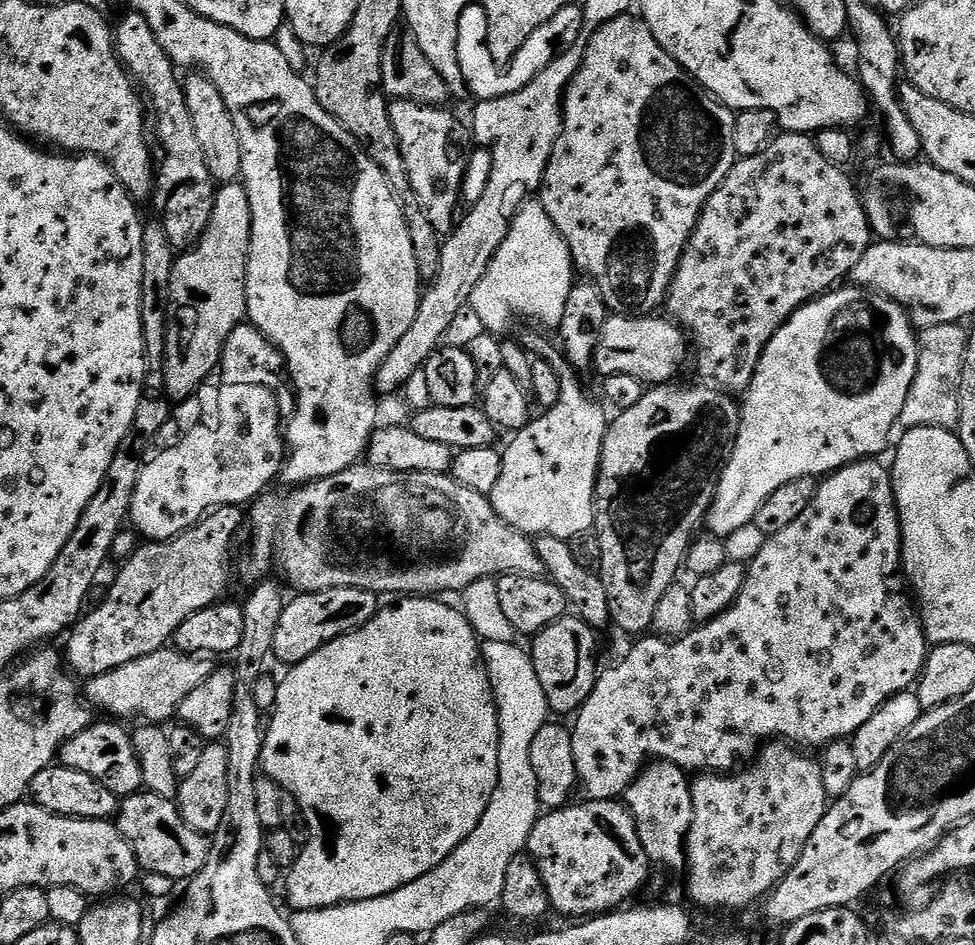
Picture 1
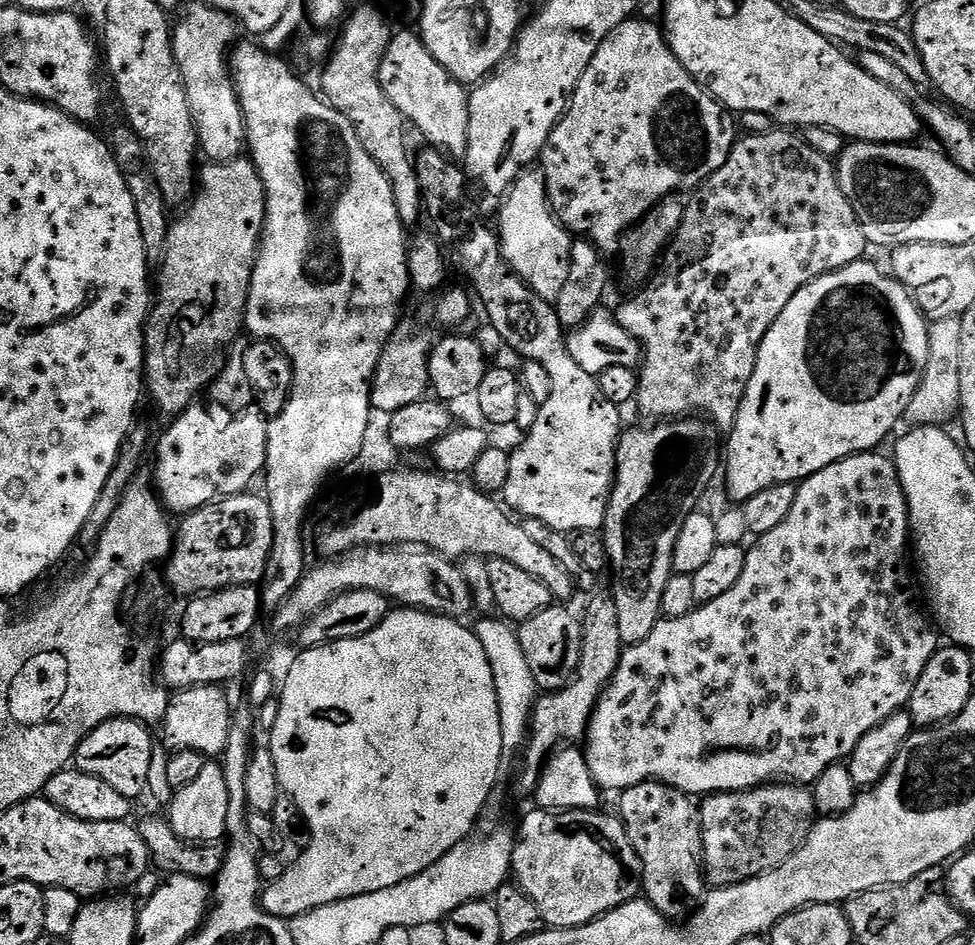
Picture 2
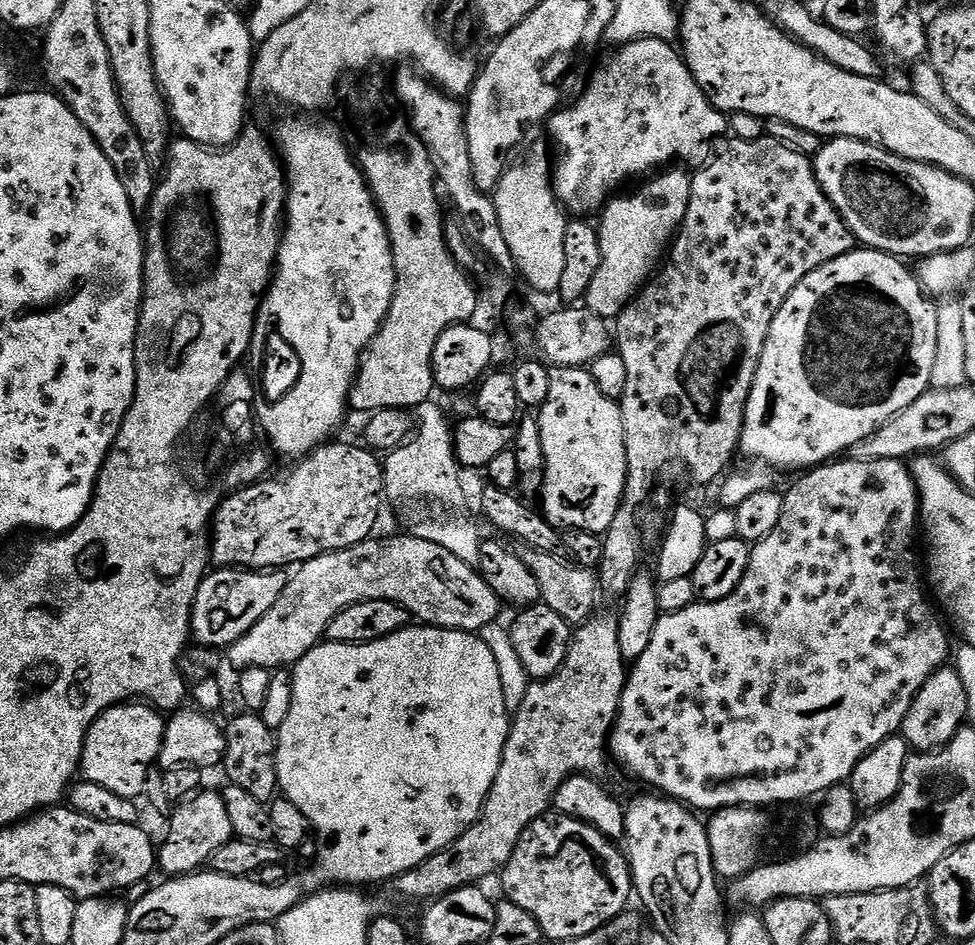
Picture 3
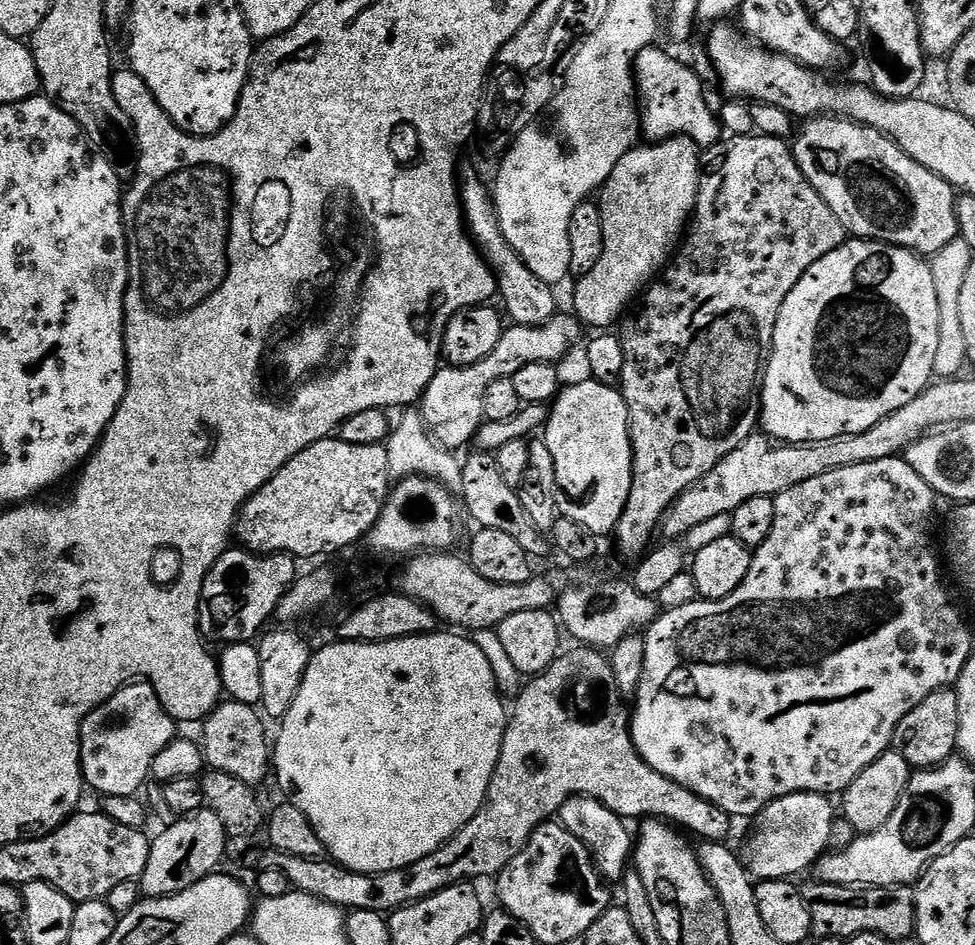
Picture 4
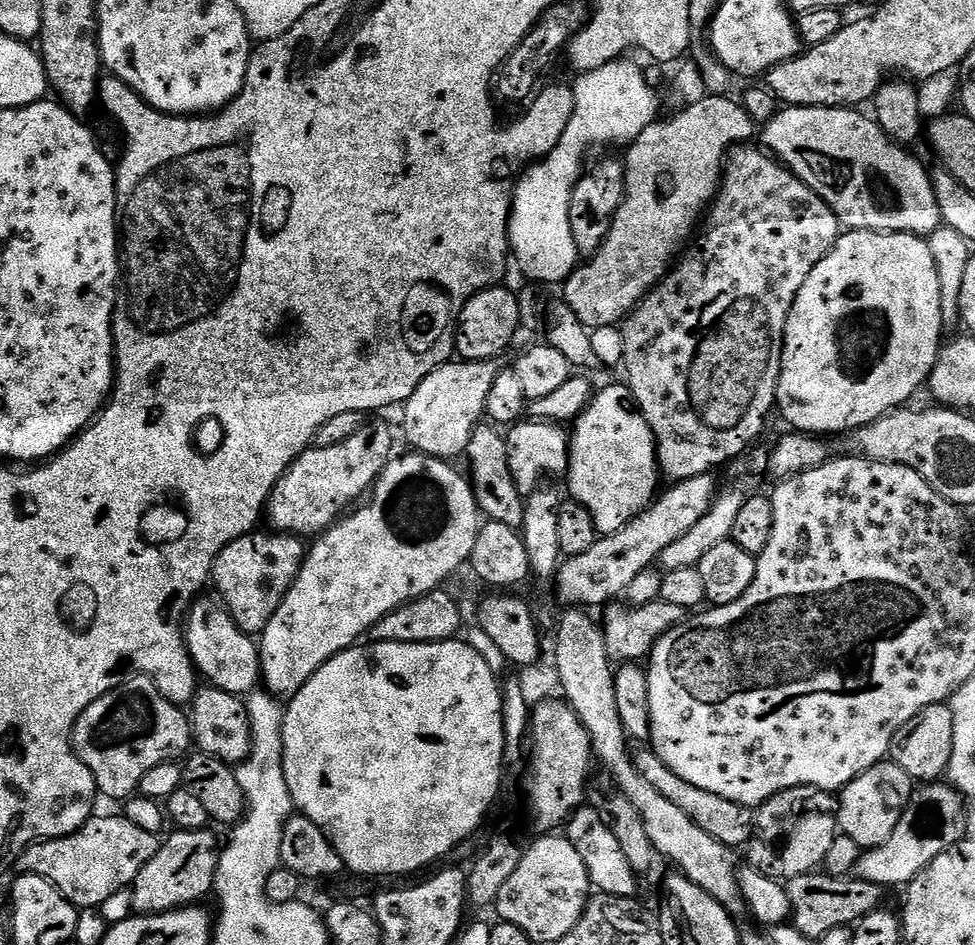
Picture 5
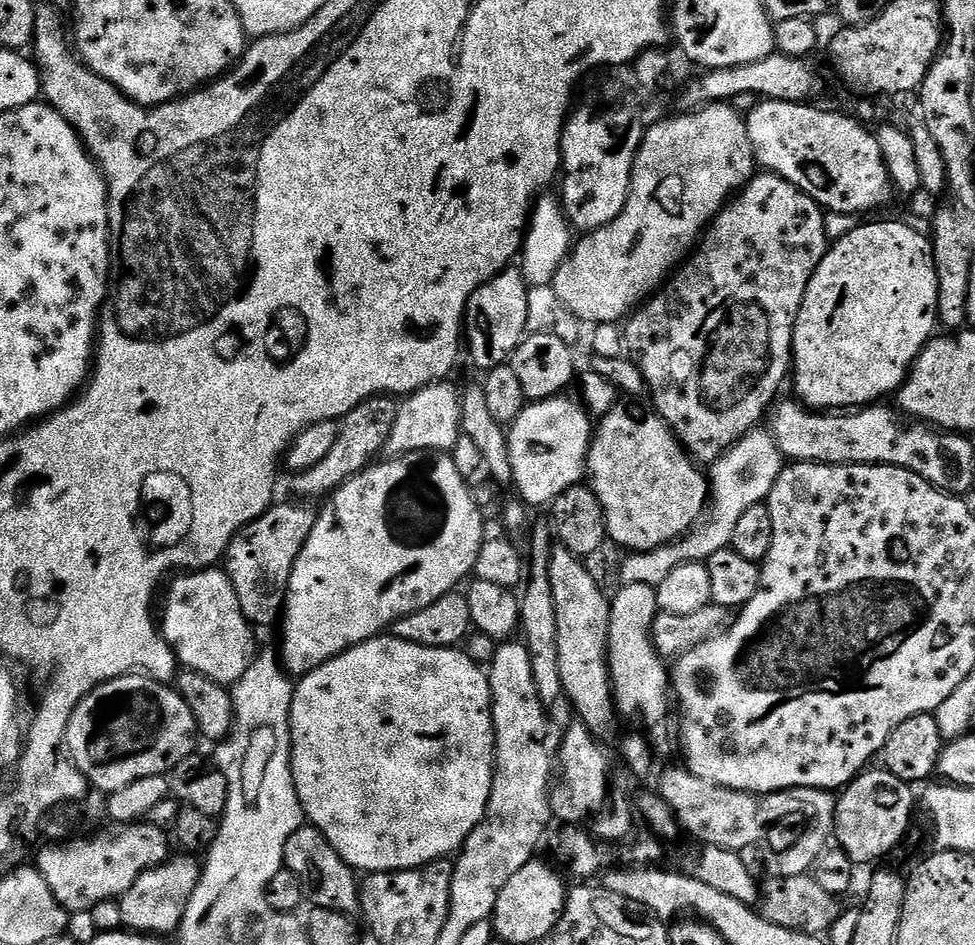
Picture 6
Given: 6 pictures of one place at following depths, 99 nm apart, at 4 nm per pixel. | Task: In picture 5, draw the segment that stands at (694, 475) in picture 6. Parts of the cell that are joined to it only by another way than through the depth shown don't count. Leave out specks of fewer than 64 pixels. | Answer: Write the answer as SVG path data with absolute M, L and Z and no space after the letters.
M627 383L608 384L593 395L588 409L570 428L568 492L594 518L600 536L626 527L658 496L662 473L656 460L656 439L632 399Z

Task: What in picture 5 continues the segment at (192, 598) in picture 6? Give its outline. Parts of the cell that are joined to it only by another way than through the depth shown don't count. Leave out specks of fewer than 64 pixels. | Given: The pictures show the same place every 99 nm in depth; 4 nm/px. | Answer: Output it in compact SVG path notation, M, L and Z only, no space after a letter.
M211 598L212 600L204 599L197 599L186 616L188 653L192 655L192 661L196 664L197 673L203 679L205 676L208 679L205 681L211 687L221 688L241 698L247 697L249 694L257 691L258 685L262 680L260 674L260 649L257 641L249 633L242 631L234 622L234 618L228 613L228 607L224 605L223 600L219 598Z

